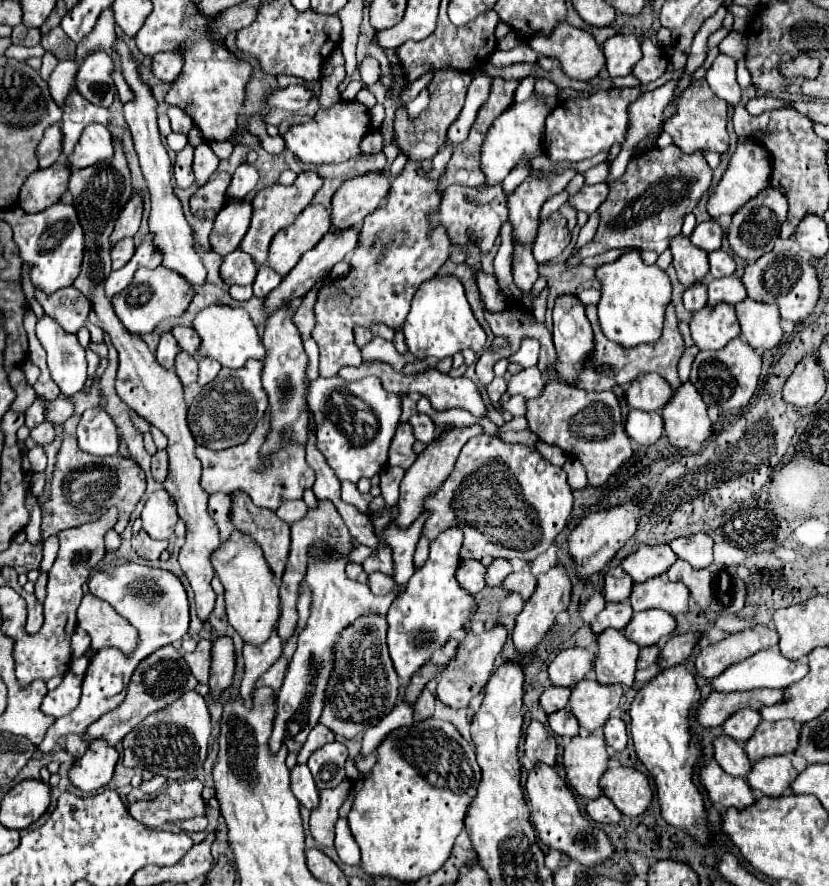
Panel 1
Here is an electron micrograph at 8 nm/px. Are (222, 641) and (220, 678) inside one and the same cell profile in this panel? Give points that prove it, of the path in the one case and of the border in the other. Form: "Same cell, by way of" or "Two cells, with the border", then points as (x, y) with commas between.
Same cell, by way of (222, 660)

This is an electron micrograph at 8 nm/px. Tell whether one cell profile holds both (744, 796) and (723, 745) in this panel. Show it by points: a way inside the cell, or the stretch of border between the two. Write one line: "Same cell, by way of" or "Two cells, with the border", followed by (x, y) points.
Two cells, with the border (714, 759), (717, 761), (717, 764), (719, 764), (719, 766), (725, 772), (727, 772), (727, 774), (731, 774), (731, 776), (740, 776), (746, 778)

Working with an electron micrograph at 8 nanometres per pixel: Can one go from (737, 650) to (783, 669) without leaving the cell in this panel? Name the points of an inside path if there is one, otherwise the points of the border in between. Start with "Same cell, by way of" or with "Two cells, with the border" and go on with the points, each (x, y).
Two cells, with the border (711, 680), (720, 676), (721, 672), (724, 672), (729, 666), (742, 662), (761, 650), (777, 649)

